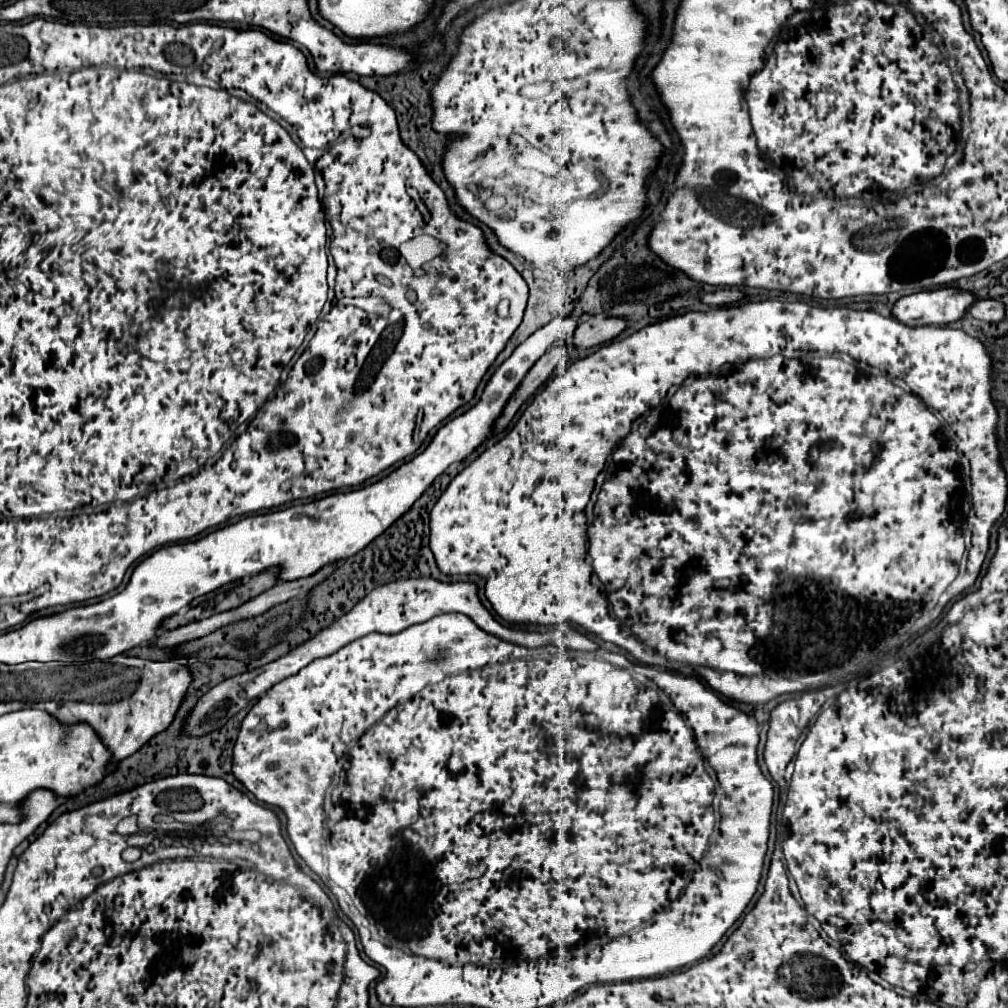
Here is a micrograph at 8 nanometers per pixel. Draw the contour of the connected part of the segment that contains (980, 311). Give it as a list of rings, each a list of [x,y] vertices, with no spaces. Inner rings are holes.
[[[979,299],[967,309],[967,315],[971,315],[973,319],[993,323],[993,321],[1001,321],[1005,317],[1005,307],[1001,301],[995,301],[995,299]]]

